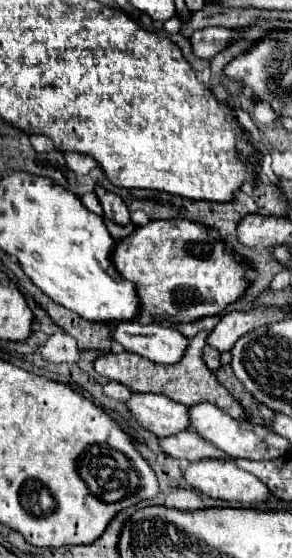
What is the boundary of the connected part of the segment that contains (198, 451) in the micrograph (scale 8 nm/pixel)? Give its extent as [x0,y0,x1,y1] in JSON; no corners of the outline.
[160,431,232,465]

